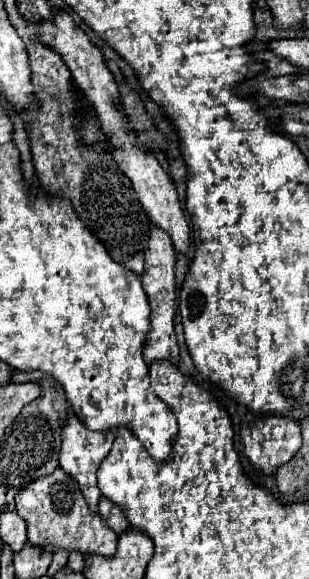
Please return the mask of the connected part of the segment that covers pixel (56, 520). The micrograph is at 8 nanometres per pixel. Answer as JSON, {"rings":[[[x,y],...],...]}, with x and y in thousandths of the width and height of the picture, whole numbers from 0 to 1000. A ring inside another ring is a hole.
{"rings":[[[181,810],[168,820],[129,824],[71,845],[52,855],[52,886],[84,900],[97,941],[142,948],[162,945],[168,955],[188,948],[214,948],[220,955],[246,952],[265,959],[317,955],[330,962],[369,962],[375,955],[375,921],[343,910],[317,886],[285,879],[252,834],[201,810]]]}

